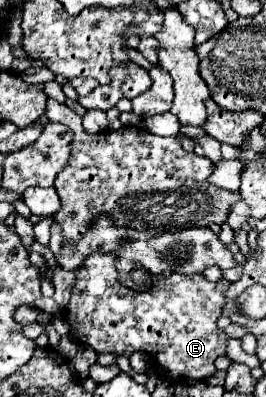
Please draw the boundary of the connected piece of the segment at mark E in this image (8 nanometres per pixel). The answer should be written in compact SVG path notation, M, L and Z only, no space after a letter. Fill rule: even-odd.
M92 254L76 272L74 288L72 288L72 300L68 304L66 320L70 324L70 334L86 346L92 346L98 354L124 354L130 356L136 350L144 350L146 354L160 358L160 368L166 370L166 374L176 380L206 380L210 378L216 368L214 360L224 354L228 338L226 334L216 326L216 320L222 316L222 304L224 304L224 292L228 290L228 280L208 282L202 274L172 274L170 278L156 278L152 282L152 288L146 292L134 292L130 288L124 288L118 282L118 270L116 270L116 256L112 254Z

